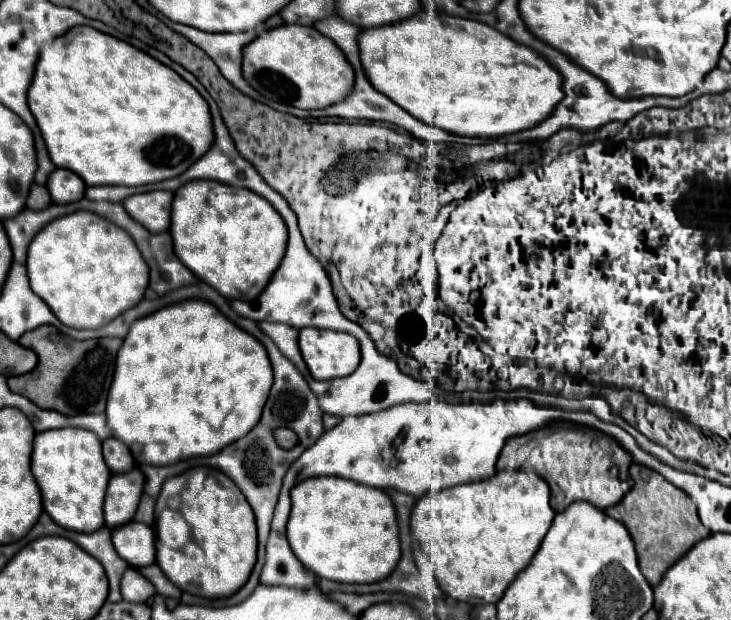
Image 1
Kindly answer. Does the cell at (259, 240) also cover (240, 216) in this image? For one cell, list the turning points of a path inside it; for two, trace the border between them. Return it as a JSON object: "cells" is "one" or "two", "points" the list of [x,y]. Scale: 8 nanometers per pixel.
{"cells":"one","points":[[252,228]]}

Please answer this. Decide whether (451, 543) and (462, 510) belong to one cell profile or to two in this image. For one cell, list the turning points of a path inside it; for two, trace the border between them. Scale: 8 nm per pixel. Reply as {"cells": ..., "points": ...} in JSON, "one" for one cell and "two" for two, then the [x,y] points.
{"cells":"one","points":[[458,546]]}

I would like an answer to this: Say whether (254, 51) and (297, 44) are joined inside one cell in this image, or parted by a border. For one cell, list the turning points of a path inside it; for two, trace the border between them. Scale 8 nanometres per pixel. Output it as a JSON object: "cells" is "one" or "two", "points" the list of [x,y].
{"cells":"one","points":[[276,46]]}

